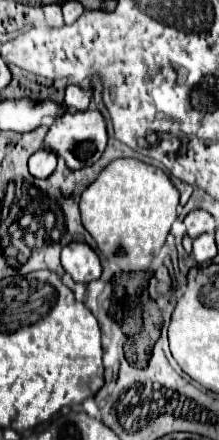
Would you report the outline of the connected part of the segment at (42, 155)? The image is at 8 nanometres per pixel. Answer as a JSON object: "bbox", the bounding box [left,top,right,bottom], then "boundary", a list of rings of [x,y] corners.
{"bbox":[29,149,57,179],"boundary":[[[39,149],[29,157],[29,173],[35,179],[47,179],[57,167],[55,153],[47,153],[45,149]]]}

